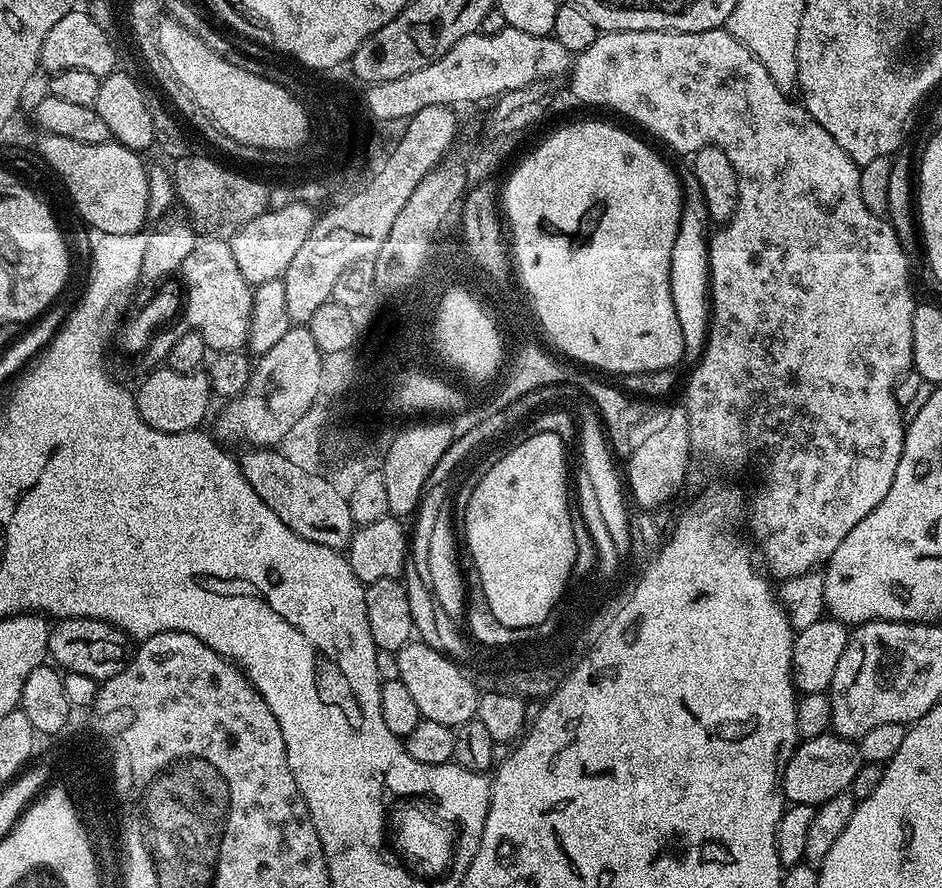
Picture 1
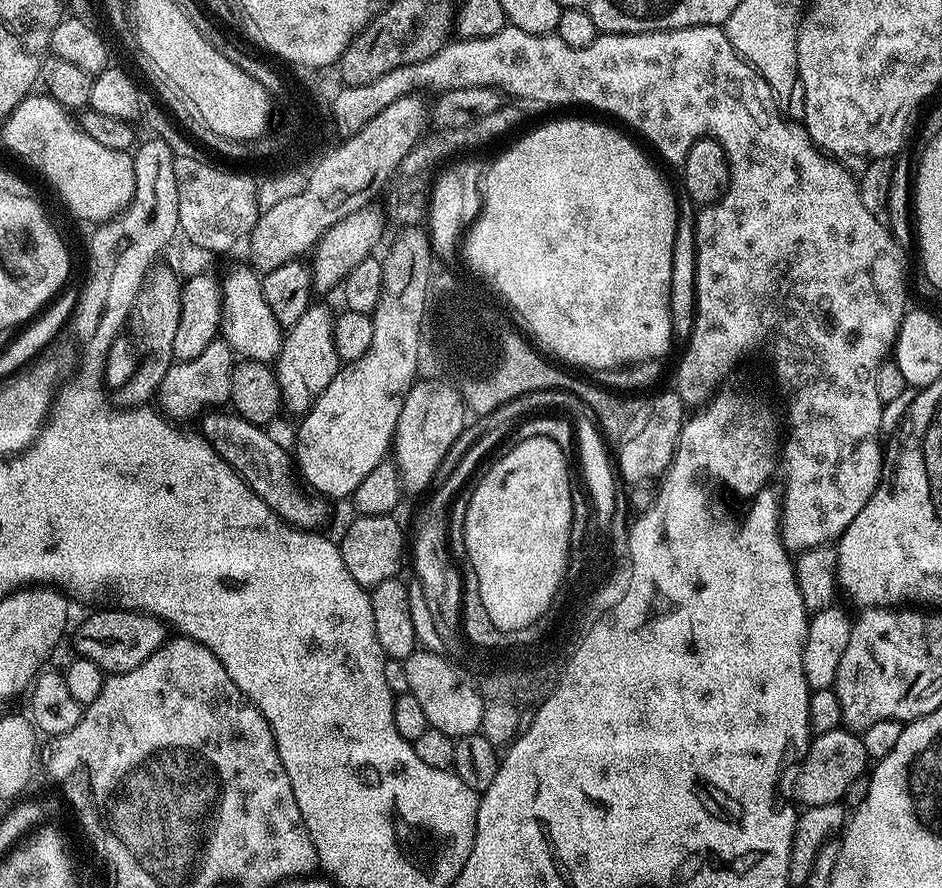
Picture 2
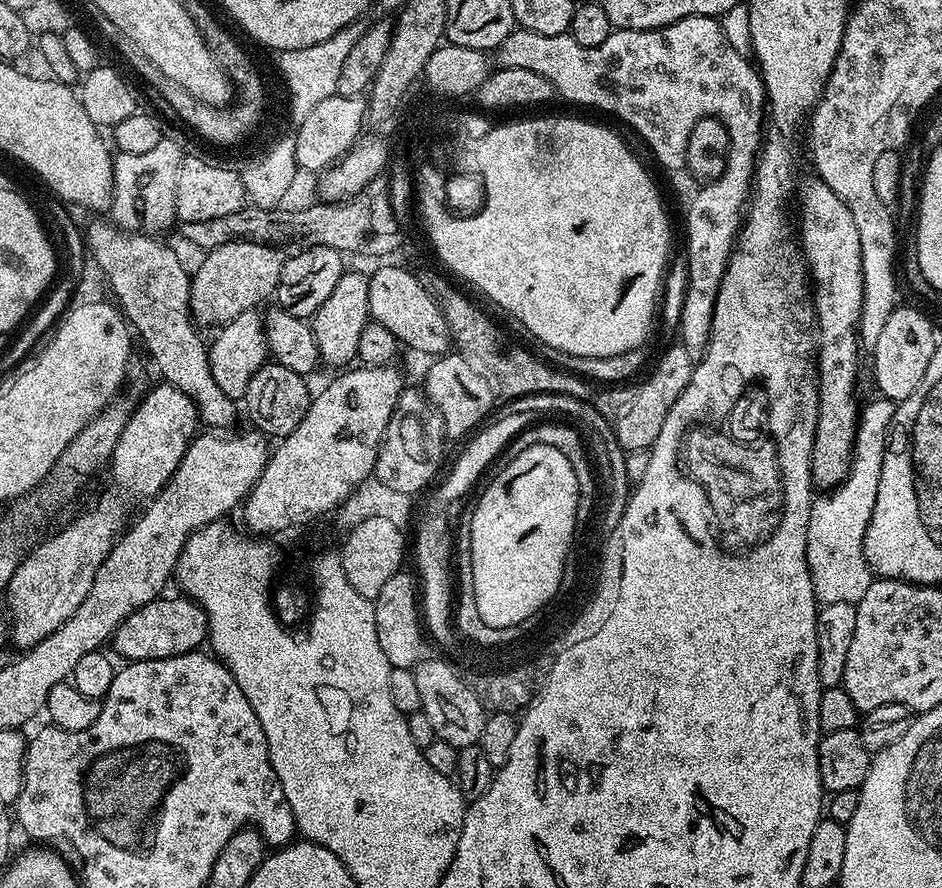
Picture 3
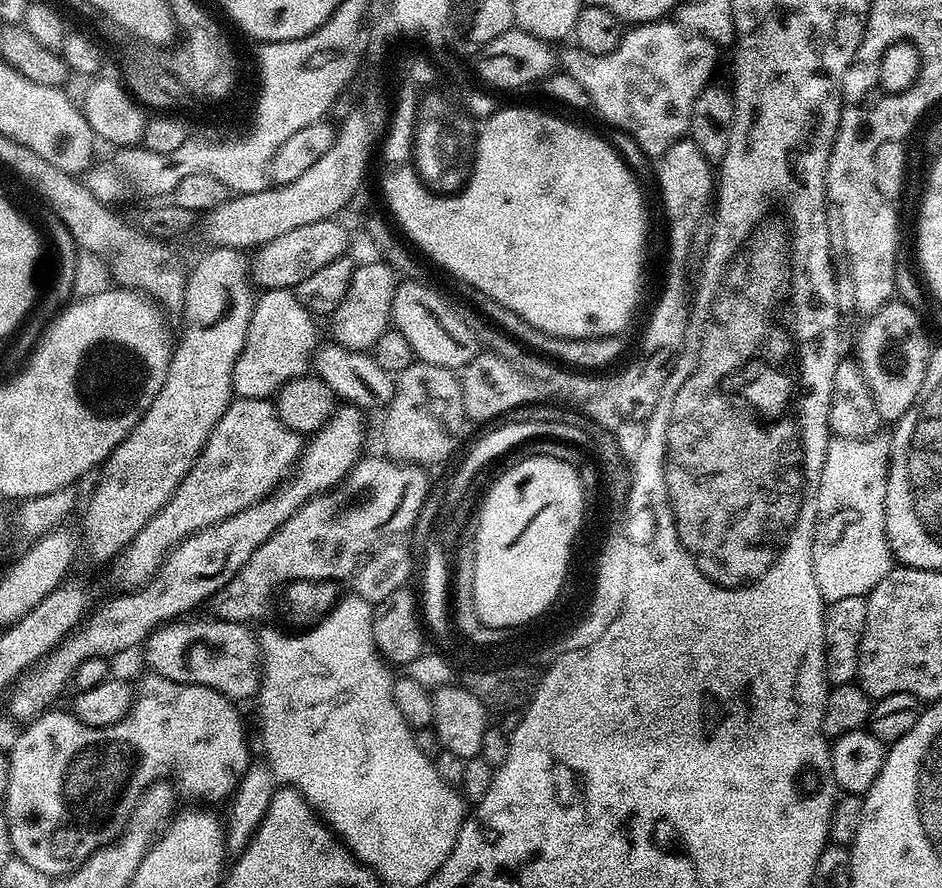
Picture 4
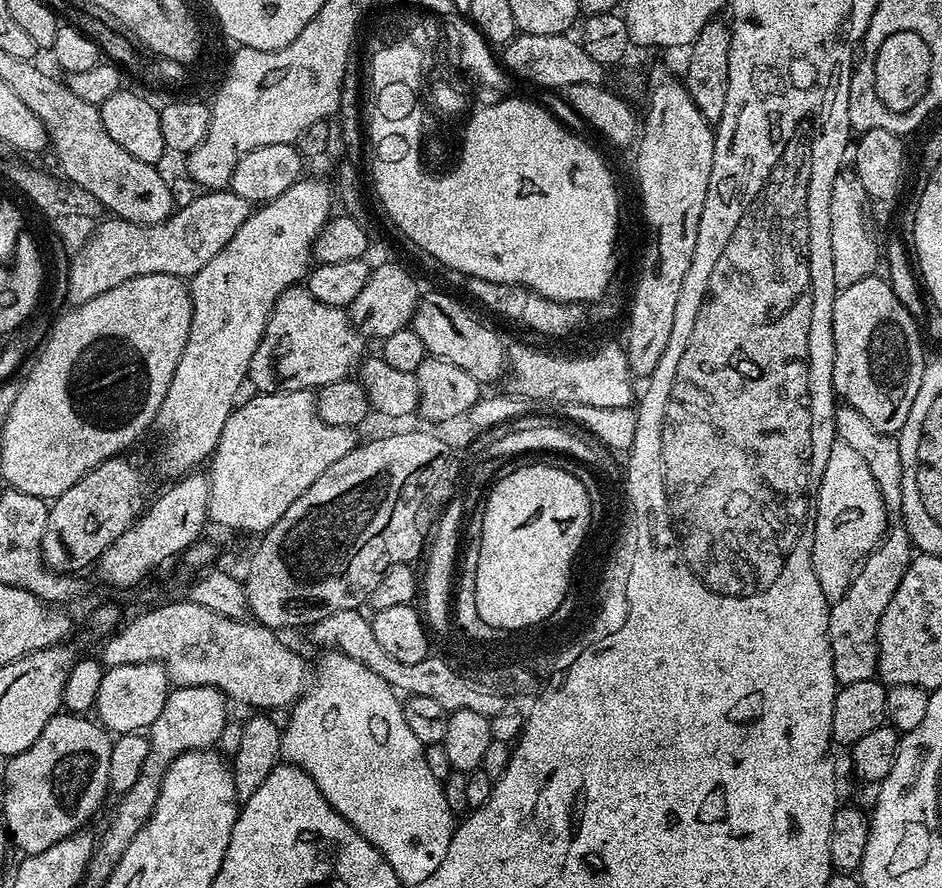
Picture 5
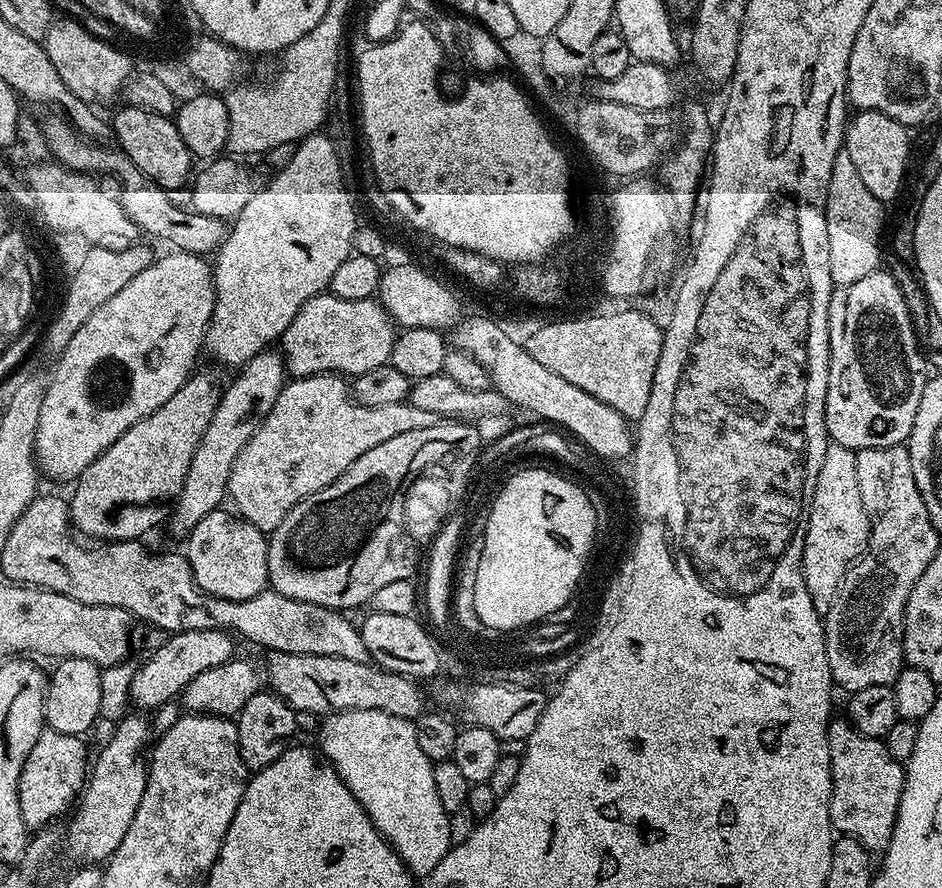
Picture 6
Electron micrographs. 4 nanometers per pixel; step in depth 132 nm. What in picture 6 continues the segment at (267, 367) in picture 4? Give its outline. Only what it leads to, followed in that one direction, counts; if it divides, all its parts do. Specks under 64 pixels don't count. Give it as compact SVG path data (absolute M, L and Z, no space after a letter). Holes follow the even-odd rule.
M325 290L310 298L310 302L294 314L294 322L286 326L278 348L289 377L339 374L354 378L358 374L366 374L366 370L374 370L374 366L391 361L397 331L398 325L380 305L379 299L347 300Z

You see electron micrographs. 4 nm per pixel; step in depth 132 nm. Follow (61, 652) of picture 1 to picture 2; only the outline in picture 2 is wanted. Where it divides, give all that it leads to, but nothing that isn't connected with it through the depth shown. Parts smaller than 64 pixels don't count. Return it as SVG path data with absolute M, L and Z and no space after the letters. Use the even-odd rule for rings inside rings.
M120 608L96 612L86 617L76 628L76 648L80 651L77 653L83 659L94 662L105 674L129 672L134 670L134 666L142 666L142 662L157 652L170 636L164 621L158 617L139 610Z

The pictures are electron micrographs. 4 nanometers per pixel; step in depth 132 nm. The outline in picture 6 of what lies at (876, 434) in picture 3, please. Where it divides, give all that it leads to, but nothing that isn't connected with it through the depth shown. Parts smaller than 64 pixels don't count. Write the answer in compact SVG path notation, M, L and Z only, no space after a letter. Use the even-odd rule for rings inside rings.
M829 443L808 511L808 529L802 550L802 574L814 606L827 614L849 568L868 548L868 515L858 494L856 452L841 444Z

